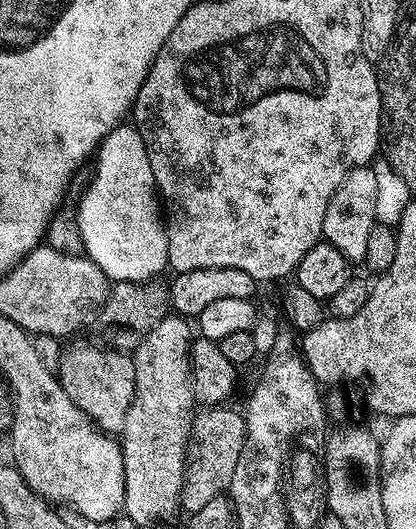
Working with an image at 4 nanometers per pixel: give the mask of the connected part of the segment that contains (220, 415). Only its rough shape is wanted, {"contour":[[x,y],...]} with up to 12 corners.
{"contour":[[239,409],[193,417],[182,495],[195,512],[234,480],[248,428]]}

